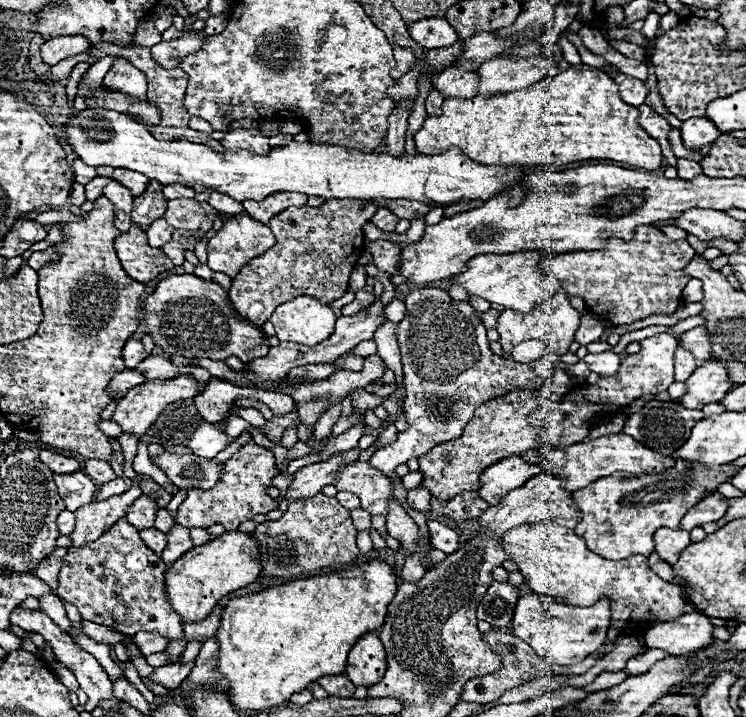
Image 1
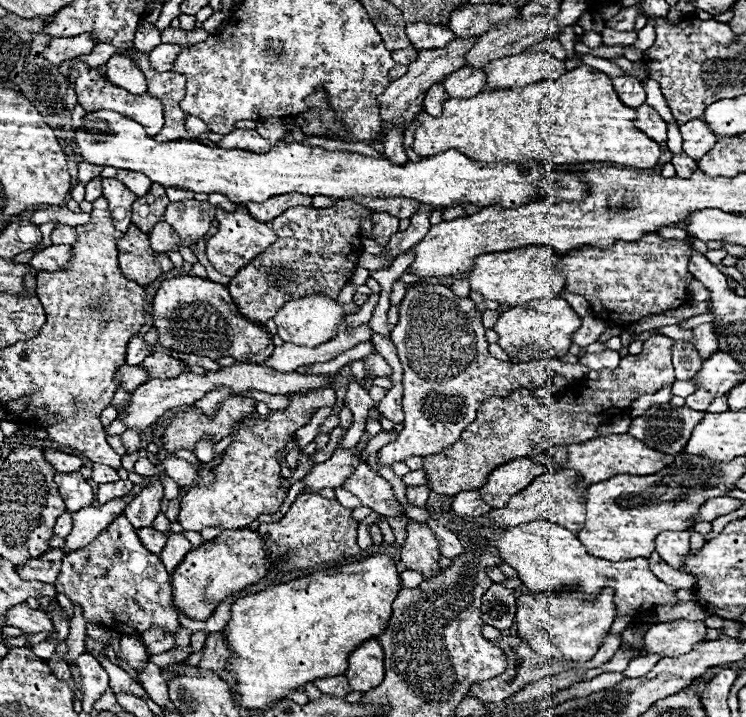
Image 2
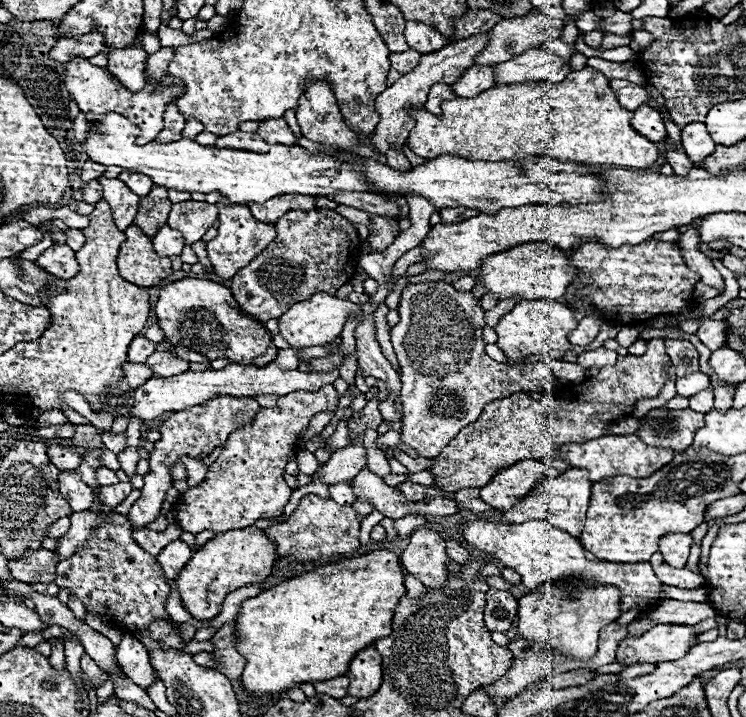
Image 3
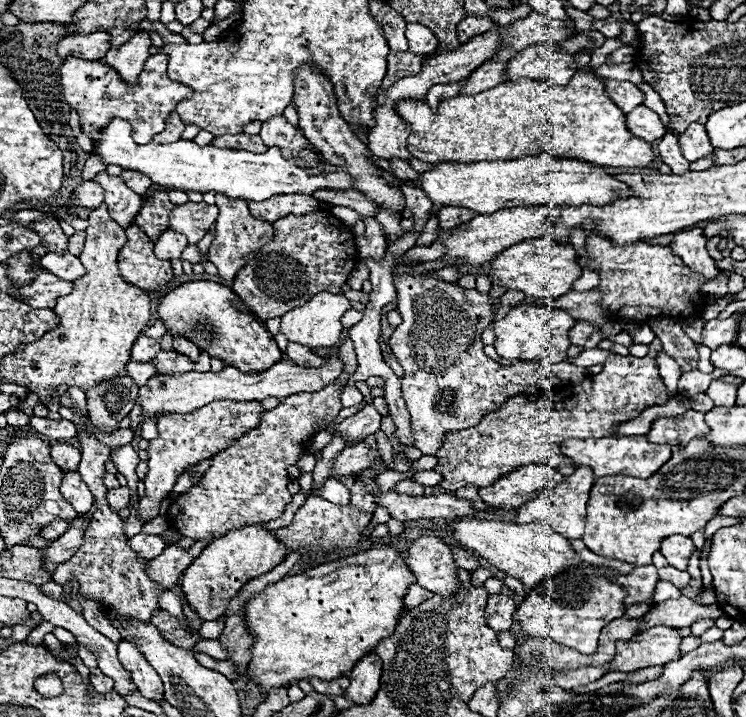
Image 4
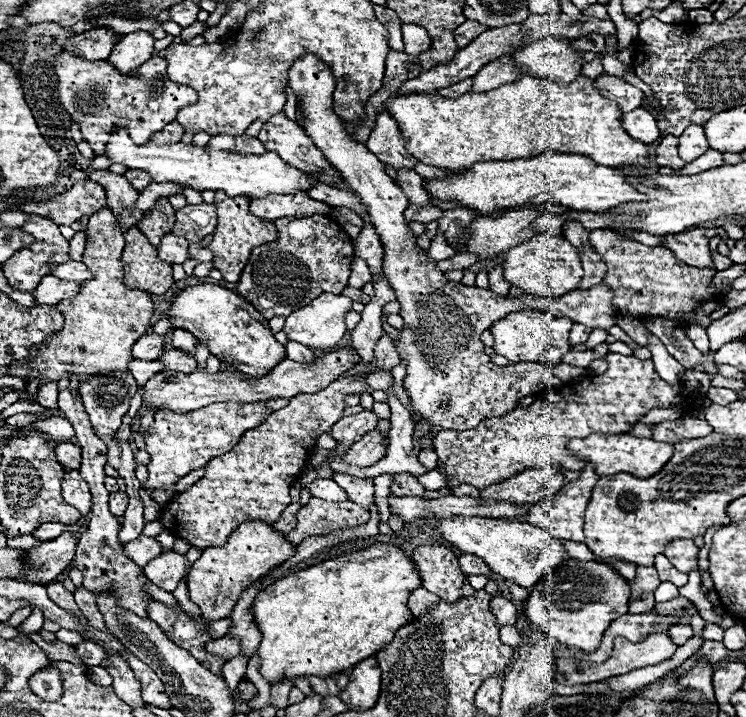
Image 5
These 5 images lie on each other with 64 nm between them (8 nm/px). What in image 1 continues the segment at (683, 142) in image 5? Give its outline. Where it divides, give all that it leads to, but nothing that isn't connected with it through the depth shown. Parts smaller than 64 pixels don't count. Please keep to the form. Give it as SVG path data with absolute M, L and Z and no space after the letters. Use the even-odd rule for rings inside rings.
M690 118L682 122L682 140L686 150L700 154L700 148L712 146L712 142L720 136L720 130L706 118Z

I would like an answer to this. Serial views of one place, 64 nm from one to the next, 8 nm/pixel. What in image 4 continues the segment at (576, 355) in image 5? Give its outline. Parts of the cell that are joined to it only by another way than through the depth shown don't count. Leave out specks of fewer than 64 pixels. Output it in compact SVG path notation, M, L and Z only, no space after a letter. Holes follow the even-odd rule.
M592 348L592 350L584 350L580 352L576 358L568 358L570 364L576 364L576 366L582 366L582 368L590 368L594 364L602 364L608 360L612 352L610 350L598 350L598 348Z

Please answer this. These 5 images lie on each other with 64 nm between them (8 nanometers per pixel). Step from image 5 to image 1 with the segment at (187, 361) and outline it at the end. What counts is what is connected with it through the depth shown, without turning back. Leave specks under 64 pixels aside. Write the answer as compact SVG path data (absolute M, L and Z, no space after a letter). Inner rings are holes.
M148 356L144 358L136 370L140 370L148 380L168 380L178 376L178 366L162 356Z

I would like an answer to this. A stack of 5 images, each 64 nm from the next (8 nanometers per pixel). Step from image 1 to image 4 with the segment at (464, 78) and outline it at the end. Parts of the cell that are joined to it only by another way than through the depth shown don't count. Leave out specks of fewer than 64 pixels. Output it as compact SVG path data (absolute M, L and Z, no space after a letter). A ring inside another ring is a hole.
M484 62L478 66L470 78L466 80L466 86L462 88L464 94L478 94L484 90L490 90L502 82L506 82L506 62Z

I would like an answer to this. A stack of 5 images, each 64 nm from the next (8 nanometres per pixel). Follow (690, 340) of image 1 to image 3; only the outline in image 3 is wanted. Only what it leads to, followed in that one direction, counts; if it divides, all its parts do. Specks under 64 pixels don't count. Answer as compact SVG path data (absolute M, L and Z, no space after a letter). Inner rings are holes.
M704 320L702 326L698 328L698 338L710 350L718 350L726 344L726 328L728 322L724 320Z

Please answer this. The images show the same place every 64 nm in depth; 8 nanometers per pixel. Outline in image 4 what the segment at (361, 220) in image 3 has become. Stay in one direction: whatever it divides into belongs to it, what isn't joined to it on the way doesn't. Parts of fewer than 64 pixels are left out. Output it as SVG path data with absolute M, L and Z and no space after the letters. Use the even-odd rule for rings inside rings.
M333 206L332 214L347 226L353 226L357 221L364 219L364 217L355 210L343 206Z

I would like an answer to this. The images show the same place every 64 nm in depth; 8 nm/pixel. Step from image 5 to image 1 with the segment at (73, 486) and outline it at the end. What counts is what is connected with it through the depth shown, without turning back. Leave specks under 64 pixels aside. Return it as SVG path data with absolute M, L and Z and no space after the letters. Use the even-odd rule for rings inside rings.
M82 472L54 474L54 482L58 486L58 492L60 492L64 504L66 504L66 510L76 512L80 506L94 502L96 486L86 474L82 474Z

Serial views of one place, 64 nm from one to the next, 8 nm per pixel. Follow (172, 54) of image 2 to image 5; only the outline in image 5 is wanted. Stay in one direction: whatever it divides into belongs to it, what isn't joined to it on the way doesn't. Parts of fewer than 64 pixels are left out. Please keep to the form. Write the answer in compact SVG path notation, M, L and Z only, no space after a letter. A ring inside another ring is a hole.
M58 52L52 66L58 76L60 104L70 120L78 124L82 138L92 146L96 156L106 154L106 144L114 128L126 128L134 144L142 146L150 140L150 134L174 122L178 110L198 102L196 90L178 86L166 78L166 60L160 56L138 66L134 74L120 74L106 60L86 60L70 52Z

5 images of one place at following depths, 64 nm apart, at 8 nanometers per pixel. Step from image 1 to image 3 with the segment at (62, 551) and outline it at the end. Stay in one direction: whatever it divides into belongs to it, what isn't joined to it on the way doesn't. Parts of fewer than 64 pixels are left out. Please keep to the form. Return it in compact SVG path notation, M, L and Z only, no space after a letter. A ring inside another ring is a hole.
M28 550L14 560L8 560L8 570L18 582L52 582L56 574L56 556L52 550Z

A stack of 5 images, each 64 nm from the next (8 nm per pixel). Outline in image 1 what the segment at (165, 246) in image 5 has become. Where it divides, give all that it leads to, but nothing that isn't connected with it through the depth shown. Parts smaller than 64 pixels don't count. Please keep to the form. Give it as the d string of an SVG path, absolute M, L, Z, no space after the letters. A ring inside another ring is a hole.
M156 220L148 230L146 230L146 234L148 234L148 244L152 246L152 248L162 248L166 242L170 242L172 240L172 226L166 222L166 220Z

